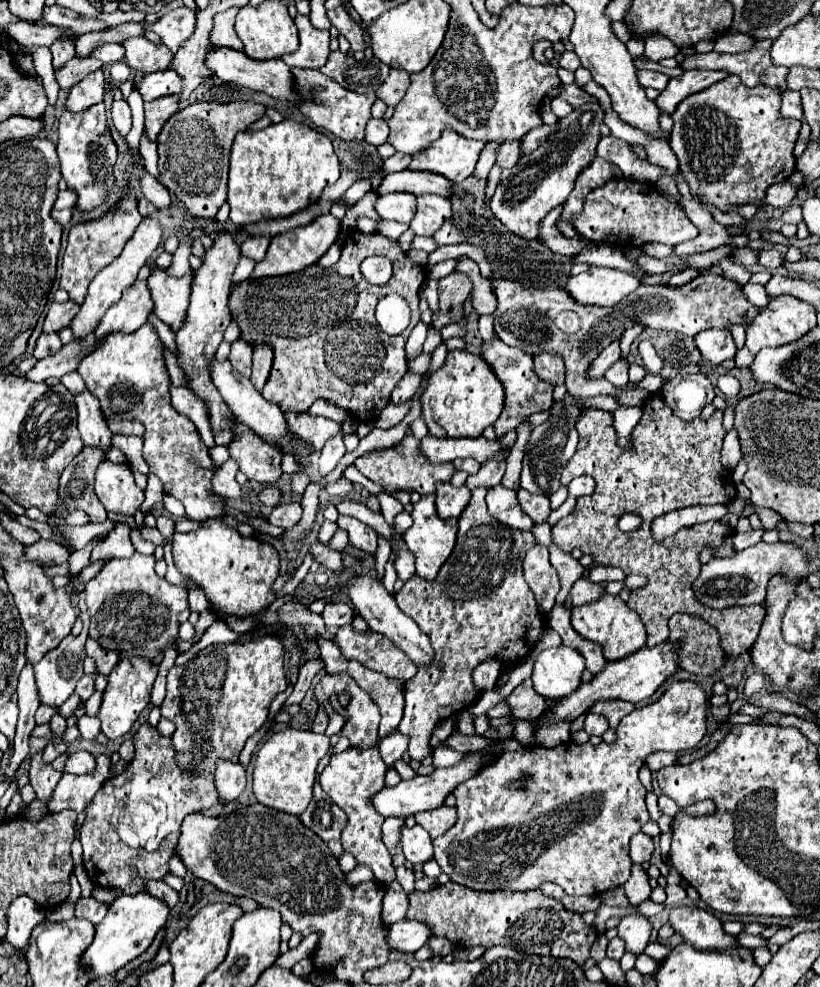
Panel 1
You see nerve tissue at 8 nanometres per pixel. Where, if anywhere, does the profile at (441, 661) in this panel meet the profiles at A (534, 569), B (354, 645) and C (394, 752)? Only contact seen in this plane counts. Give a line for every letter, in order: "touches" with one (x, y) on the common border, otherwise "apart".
A: touches (529, 585)
B: touches (413, 675)
C: touches (406, 737)

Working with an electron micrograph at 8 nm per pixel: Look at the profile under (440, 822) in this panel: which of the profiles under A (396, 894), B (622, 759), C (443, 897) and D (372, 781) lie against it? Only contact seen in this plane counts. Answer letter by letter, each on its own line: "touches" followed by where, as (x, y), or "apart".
A: apart
B: touches (452, 826)
C: apart
D: apart

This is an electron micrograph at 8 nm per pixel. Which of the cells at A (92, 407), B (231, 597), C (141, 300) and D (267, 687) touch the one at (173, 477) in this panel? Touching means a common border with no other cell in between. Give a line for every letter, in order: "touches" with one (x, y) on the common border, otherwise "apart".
A: touches (98, 402)
B: touches (210, 518)
C: touches (126, 332)
D: apart

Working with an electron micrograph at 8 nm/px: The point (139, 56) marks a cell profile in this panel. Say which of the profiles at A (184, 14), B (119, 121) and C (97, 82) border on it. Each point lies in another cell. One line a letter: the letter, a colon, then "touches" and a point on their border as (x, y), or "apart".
A: touches (168, 47)
B: apart
C: apart

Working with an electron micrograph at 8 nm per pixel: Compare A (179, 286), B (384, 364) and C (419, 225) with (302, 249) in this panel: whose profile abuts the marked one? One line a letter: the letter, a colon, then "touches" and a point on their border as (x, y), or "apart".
A: apart
B: touches (283, 274)
C: apart

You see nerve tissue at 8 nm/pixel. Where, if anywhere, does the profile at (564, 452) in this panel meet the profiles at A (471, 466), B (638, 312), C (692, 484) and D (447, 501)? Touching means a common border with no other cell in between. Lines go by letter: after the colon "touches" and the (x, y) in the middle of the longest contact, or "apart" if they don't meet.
A: apart
B: touches (573, 395)
C: touches (576, 445)
D: apart

